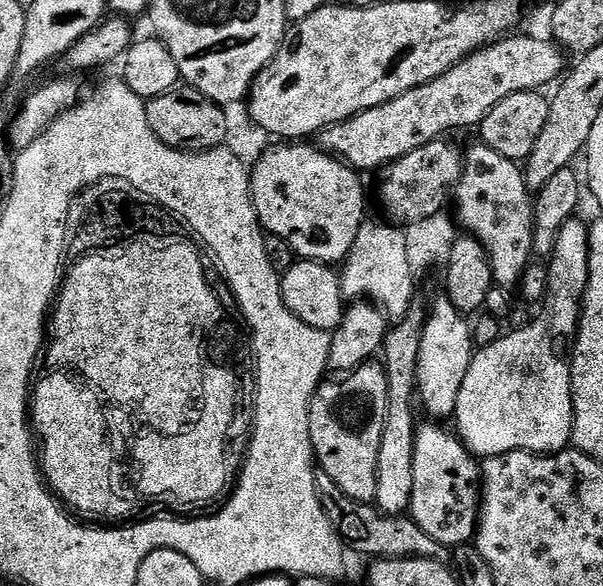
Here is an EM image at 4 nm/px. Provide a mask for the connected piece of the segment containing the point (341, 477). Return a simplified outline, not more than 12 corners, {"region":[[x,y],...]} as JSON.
{"region":[[385,368],[323,380],[310,404],[317,464],[373,502],[390,402]]}

